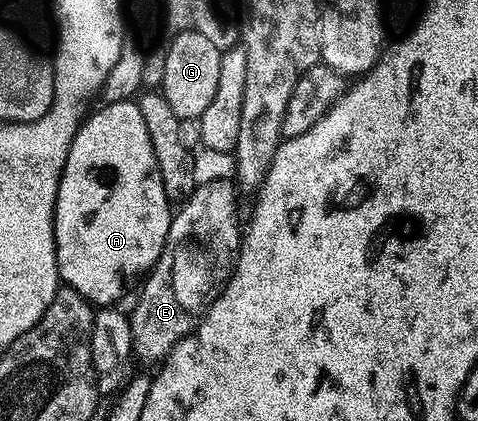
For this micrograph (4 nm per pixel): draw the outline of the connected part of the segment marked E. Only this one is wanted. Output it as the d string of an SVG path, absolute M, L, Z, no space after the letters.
M210 180L195 185L194 191L183 201L182 207L173 213L169 224L168 238L160 258L143 279L141 292L133 310L130 310L131 353L144 364L157 365L168 358L174 347L184 337L190 335L201 323L215 299L226 288L233 276L238 249L241 248L242 232L236 220L235 183L228 180Z

